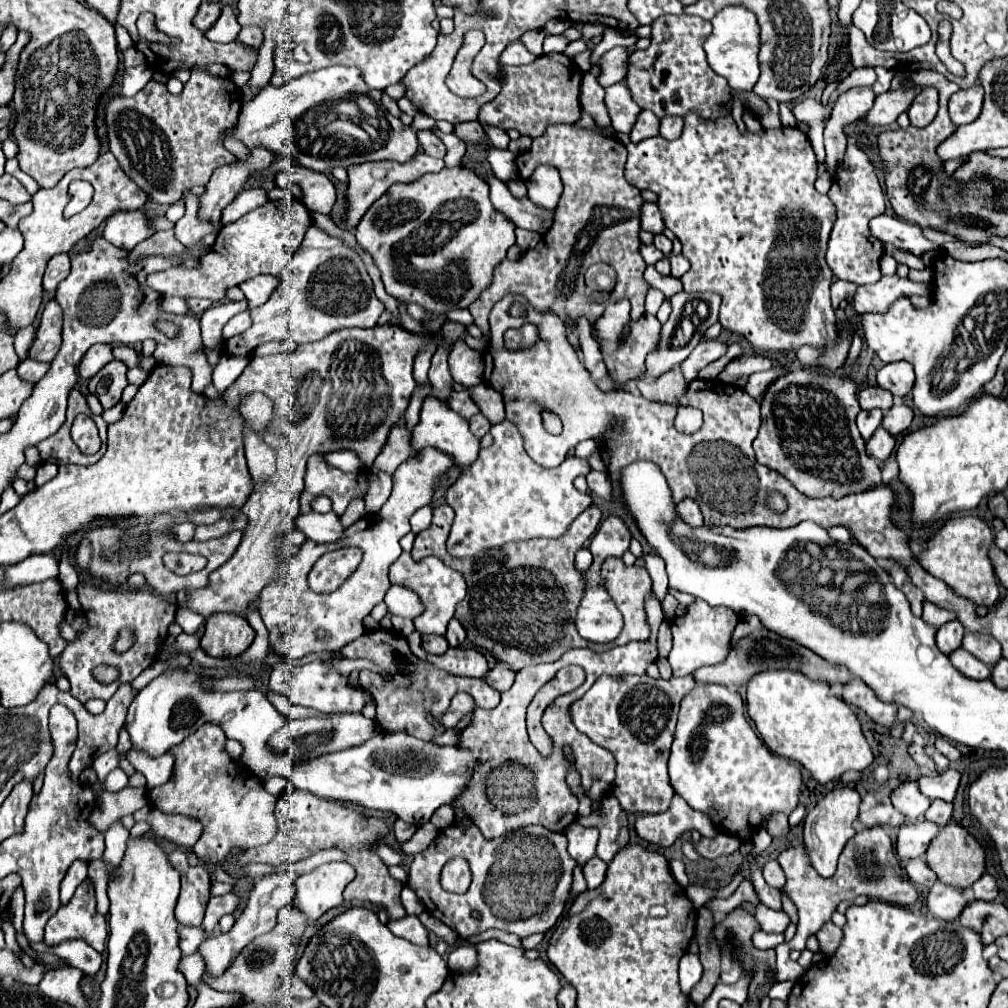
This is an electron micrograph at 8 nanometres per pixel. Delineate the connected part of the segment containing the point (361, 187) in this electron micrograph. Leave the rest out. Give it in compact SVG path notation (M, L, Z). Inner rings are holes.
M416 153L416 157L412 157L406 163L398 163L398 161L370 161L370 163L362 163L362 165L354 165L348 169L348 191L346 191L346 199L348 199L348 229L354 231L354 227L358 225L358 221L362 219L362 215L368 211L368 207L380 199L390 185L394 183L412 183L418 177L426 175L426 173L436 173L438 169L444 167L442 159L434 159L426 153Z

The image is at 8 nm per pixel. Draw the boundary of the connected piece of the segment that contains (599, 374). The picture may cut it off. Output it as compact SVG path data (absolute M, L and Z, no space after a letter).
M580 317L578 319L578 327L582 327L582 331L578 331L578 337L580 337L580 347L582 347L582 353L584 353L584 367L592 373L592 377L596 379L604 379L608 377L608 371L606 371L606 365L602 361L602 353L600 353L600 347L598 343L594 341L592 333L590 333L590 323L586 317Z

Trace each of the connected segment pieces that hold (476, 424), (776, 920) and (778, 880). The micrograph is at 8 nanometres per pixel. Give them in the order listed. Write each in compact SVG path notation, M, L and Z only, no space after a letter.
M478 413L478 415L474 415L474 417L470 419L470 431L472 431L478 439L482 439L482 437L490 431L490 421L488 421L482 413Z
M762 903L756 907L754 917L760 923L760 927L768 933L784 933L790 925L790 917L784 911L774 911Z
M768 861L764 865L764 879L770 887L776 887L776 889L782 889L784 883L786 883L786 877L784 877L784 871L782 867L778 865L778 861Z

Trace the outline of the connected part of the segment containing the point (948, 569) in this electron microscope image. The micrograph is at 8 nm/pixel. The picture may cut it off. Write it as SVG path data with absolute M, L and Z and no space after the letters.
M972 515L948 519L936 533L926 539L926 549L916 555L916 561L936 579L944 581L954 593L974 601L976 605L994 607L998 601L998 581L988 559L988 547L994 543L990 527Z

